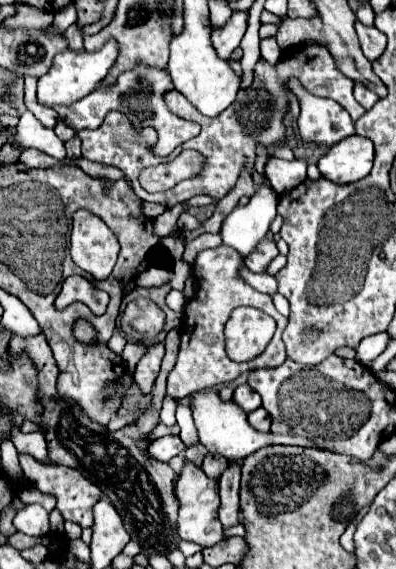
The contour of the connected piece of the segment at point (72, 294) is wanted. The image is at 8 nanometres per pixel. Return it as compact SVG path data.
M69 276L63 284L61 294L57 296L57 304L71 304L71 302L83 302L83 304L91 304L97 302L97 308L90 308L92 312L101 316L107 310L109 304L109 294L103 290L95 290L93 286L89 286L89 282L81 276Z

